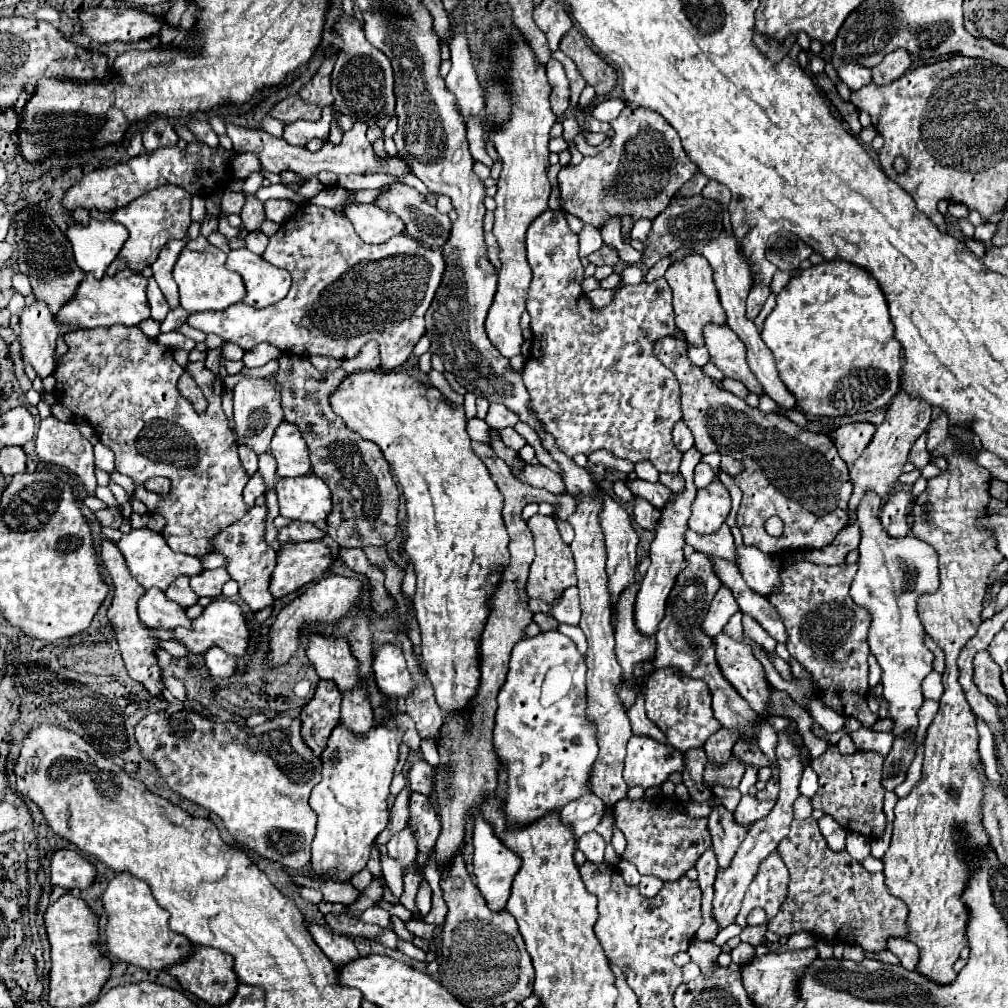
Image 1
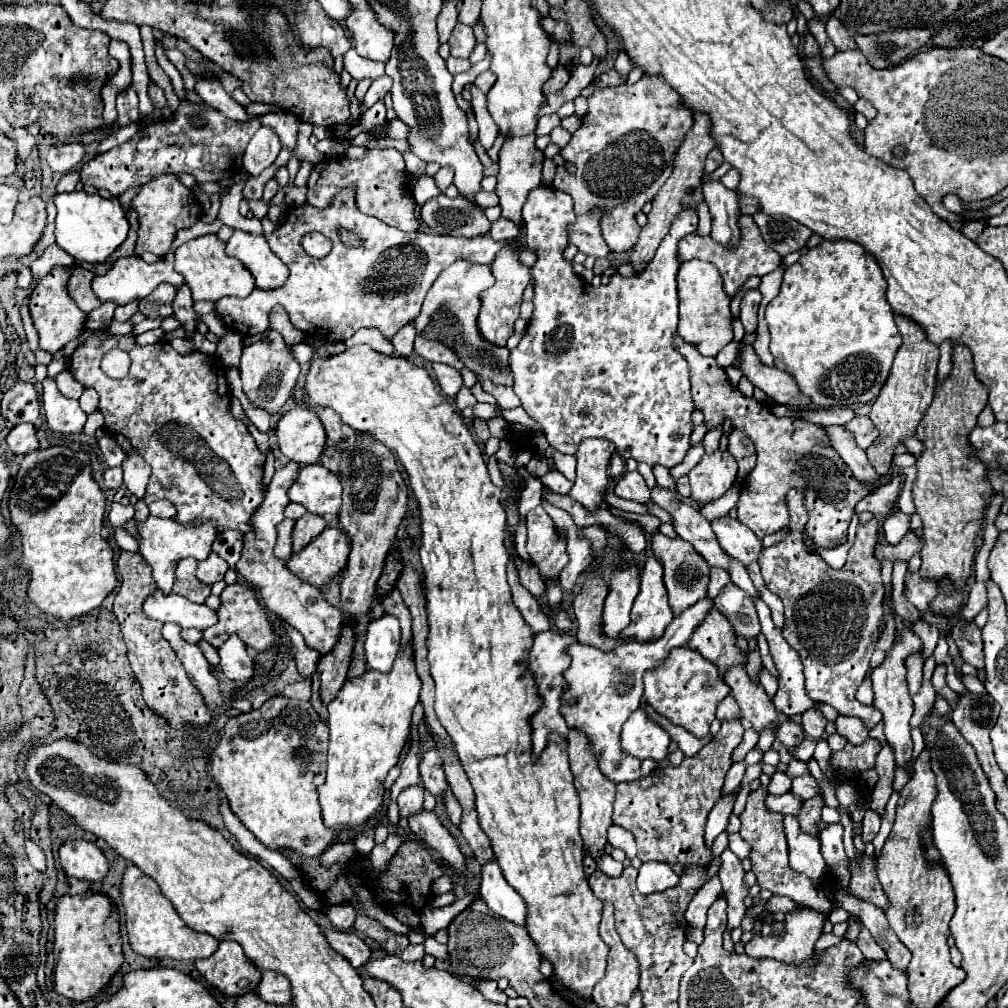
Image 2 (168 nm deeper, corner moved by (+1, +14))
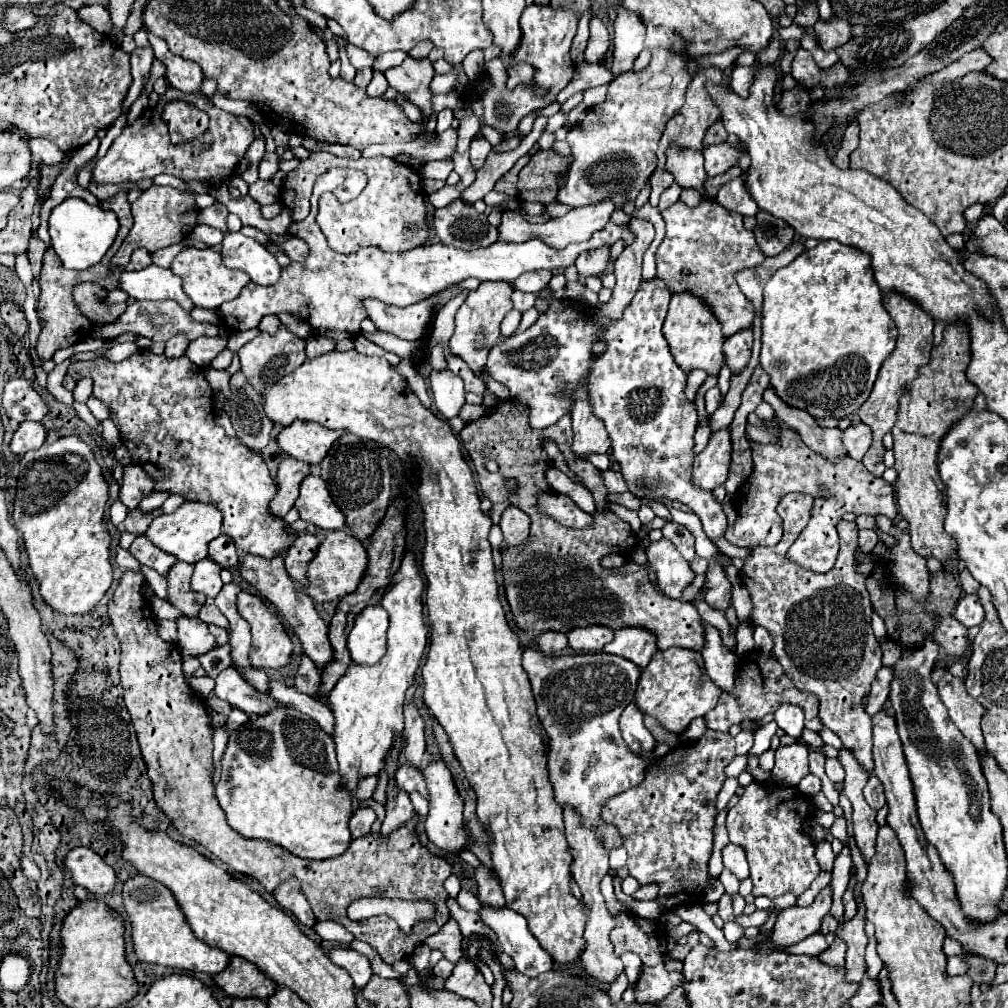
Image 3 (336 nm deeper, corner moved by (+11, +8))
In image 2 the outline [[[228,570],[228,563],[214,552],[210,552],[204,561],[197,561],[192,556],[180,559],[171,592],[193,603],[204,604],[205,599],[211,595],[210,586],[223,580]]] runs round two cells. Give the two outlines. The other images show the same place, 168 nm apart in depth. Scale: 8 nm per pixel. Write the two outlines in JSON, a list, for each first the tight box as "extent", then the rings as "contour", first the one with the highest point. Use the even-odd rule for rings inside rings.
[{"extent":[196,552,229,586],"contour":[[[210,552],[208,558],[199,561],[196,568],[196,578],[208,586],[224,579],[224,574],[229,570],[229,565],[220,555]]]},{"extent":[171,556,211,604],"contour":[[[192,556],[178,561],[171,592],[186,597],[193,603],[204,604],[205,599],[211,595],[211,588],[196,578],[197,563],[199,561]]]}]

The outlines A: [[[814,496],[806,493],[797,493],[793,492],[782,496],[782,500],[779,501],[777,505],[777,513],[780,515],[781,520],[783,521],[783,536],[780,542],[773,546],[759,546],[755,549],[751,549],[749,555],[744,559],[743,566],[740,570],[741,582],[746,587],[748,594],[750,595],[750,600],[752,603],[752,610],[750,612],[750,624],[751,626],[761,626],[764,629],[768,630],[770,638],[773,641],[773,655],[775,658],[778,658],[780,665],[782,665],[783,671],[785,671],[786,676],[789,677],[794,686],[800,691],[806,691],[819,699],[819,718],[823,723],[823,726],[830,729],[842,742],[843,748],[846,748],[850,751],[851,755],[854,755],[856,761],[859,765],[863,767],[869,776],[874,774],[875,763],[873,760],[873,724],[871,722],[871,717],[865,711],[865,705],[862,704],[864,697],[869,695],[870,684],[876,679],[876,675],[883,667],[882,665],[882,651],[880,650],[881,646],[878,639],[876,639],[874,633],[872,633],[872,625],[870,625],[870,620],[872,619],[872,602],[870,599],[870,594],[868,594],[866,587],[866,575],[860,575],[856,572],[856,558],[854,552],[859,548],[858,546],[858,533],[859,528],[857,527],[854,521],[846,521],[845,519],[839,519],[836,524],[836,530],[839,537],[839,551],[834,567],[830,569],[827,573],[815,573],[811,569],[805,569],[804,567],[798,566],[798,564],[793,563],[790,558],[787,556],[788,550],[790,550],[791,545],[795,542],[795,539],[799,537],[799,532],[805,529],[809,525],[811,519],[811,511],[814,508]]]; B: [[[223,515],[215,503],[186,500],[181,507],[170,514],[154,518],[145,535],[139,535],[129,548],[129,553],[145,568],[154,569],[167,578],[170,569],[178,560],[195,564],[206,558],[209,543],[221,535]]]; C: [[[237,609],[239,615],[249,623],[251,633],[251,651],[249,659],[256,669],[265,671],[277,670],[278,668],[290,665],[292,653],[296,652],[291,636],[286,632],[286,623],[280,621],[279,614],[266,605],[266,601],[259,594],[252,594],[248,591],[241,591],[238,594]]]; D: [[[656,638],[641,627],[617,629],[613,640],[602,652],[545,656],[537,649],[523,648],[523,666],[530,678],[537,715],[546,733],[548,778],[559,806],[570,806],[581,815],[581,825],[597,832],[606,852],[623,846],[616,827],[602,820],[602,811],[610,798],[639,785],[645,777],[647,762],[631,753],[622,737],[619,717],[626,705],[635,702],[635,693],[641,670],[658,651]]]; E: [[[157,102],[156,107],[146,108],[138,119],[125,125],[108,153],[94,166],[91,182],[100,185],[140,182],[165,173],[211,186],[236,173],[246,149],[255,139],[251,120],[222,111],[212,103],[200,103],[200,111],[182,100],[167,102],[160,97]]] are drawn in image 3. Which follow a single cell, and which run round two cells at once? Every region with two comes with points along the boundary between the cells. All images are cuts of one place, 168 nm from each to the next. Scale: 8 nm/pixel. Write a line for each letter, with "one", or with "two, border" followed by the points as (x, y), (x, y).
A: one
B: two, border (144, 535), (157, 547), (179, 559)
C: one
D: two, border (602, 652), (627, 658), (640, 670)
E: two, border (166, 101), (161, 118), (172, 143), (190, 140), (208, 126), (208, 117), (201, 111)

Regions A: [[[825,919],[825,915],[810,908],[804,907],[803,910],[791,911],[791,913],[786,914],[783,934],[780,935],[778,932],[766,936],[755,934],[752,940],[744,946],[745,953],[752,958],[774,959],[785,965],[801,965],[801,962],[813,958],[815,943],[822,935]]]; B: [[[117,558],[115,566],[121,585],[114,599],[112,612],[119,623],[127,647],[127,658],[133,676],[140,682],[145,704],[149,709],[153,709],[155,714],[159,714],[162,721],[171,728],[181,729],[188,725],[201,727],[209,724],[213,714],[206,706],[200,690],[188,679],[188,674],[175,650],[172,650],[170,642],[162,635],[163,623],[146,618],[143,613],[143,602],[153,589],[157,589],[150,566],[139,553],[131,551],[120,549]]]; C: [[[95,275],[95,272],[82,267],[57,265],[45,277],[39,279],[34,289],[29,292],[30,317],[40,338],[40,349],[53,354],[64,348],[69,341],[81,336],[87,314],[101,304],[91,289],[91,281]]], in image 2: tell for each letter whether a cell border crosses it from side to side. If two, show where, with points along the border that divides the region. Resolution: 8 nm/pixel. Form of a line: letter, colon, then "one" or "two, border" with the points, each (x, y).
A: one
B: one
C: two, border (71, 267), (68, 270), (65, 288), (75, 304), (86, 314)

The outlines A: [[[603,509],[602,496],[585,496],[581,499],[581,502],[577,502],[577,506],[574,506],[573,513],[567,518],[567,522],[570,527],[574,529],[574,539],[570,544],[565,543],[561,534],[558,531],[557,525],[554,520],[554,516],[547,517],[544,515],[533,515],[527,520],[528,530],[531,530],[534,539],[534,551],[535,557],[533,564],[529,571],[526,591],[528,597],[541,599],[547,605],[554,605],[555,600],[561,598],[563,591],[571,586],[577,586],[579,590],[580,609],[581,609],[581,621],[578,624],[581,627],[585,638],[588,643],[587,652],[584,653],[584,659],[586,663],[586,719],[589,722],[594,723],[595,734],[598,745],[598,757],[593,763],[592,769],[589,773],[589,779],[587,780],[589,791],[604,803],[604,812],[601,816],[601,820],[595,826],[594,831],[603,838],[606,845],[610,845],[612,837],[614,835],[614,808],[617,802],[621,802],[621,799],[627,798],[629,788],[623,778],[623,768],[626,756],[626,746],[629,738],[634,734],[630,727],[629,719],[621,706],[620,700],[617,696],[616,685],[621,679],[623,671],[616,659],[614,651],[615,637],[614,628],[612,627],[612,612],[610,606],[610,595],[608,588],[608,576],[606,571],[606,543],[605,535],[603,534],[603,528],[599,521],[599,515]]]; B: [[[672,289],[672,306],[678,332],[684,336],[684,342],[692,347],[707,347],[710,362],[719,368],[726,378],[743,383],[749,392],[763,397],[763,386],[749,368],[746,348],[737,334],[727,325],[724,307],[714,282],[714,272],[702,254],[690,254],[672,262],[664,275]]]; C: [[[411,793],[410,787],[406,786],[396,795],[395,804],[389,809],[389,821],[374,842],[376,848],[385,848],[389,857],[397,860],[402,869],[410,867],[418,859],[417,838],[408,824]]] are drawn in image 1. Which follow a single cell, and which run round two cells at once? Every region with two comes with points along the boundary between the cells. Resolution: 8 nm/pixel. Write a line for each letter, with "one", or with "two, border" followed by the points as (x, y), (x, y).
A: two, border (570, 544), (569, 548), (575, 564), (576, 584)
B: two, border (726, 324), (715, 325), (708, 323), (703, 328), (704, 345)
C: two, border (407, 824), (385, 844), (385, 847)

